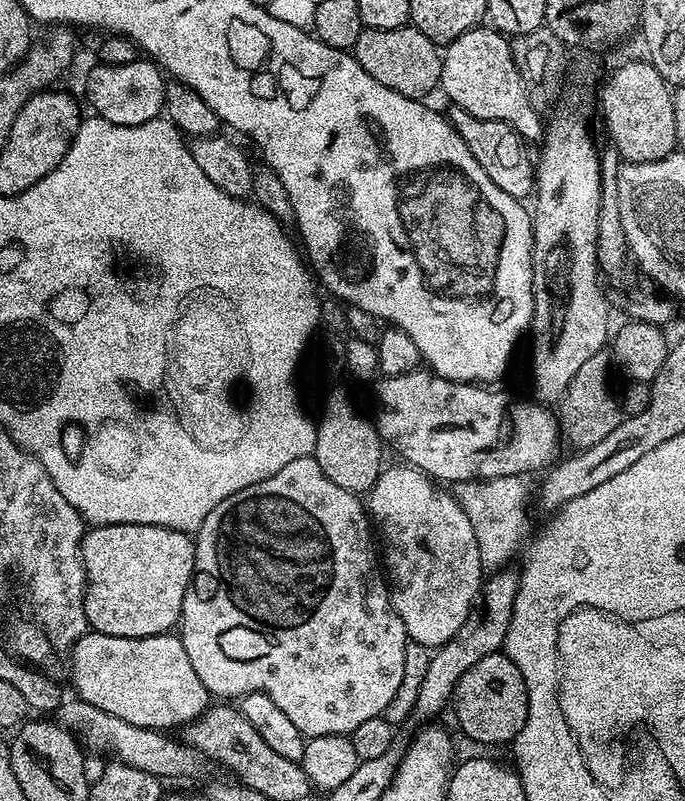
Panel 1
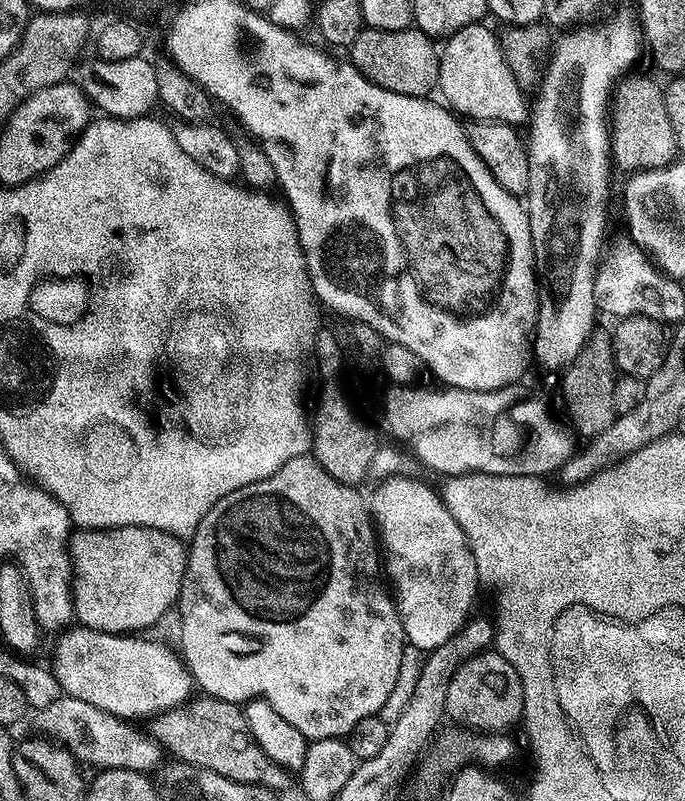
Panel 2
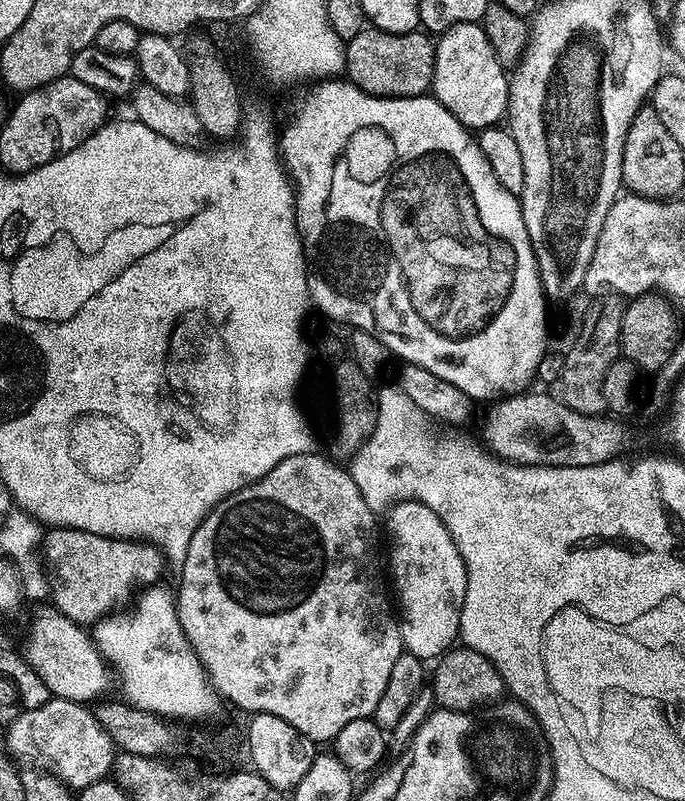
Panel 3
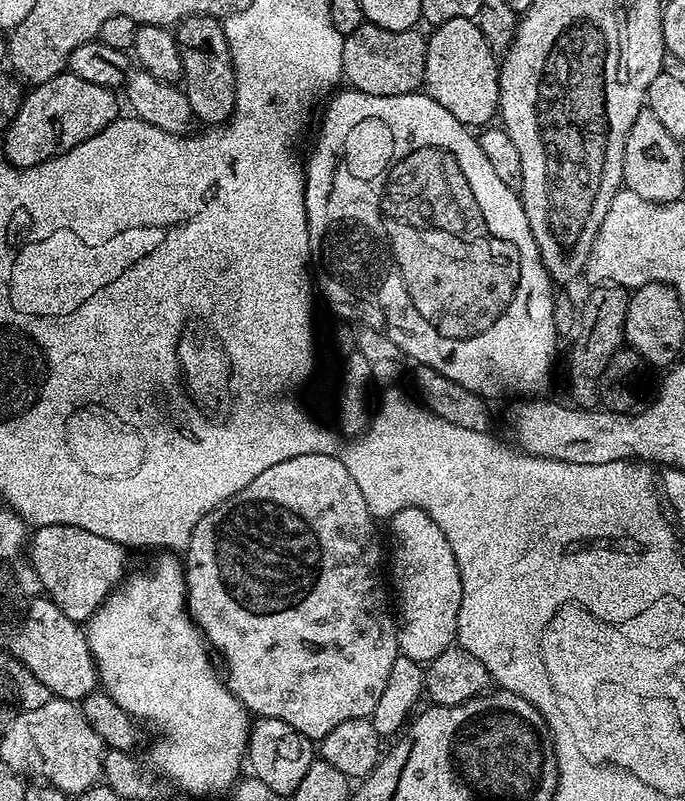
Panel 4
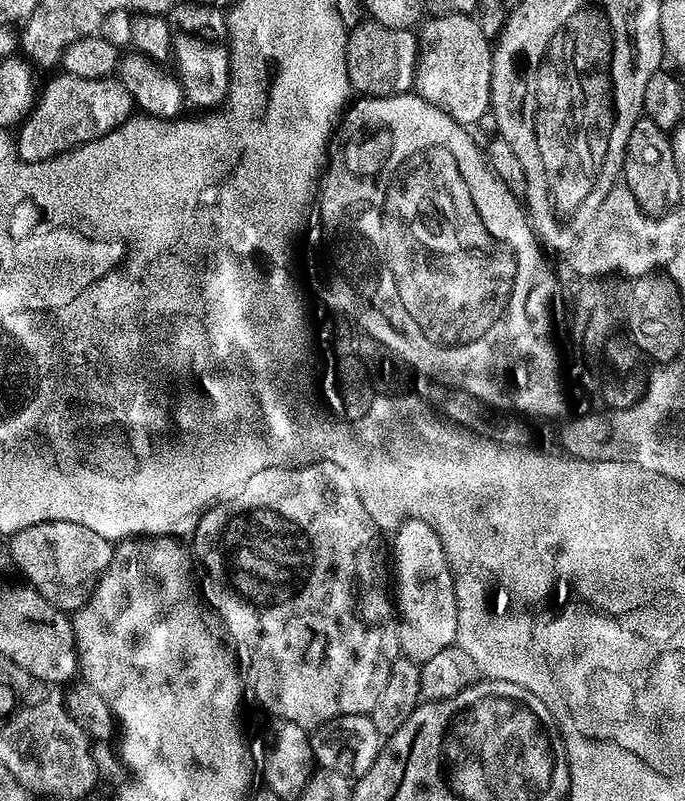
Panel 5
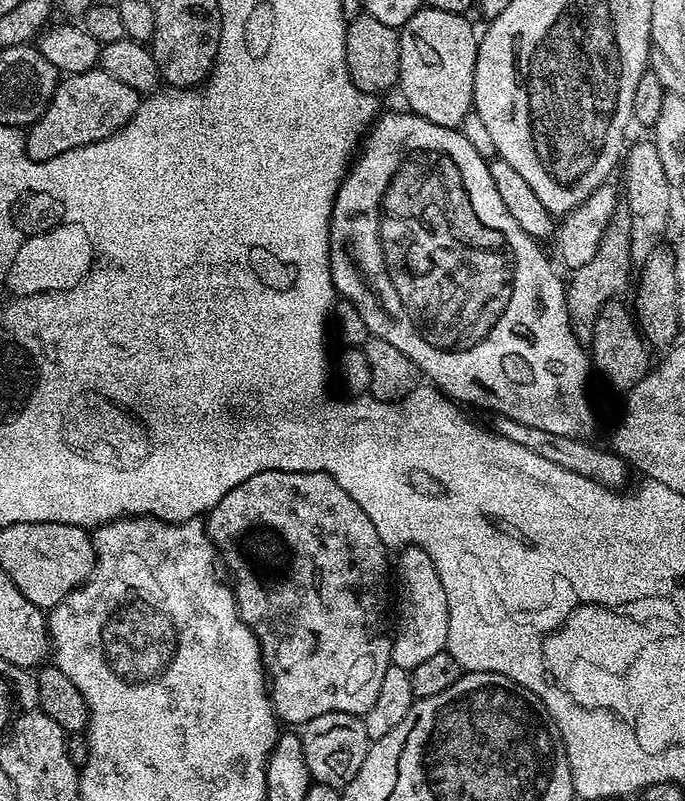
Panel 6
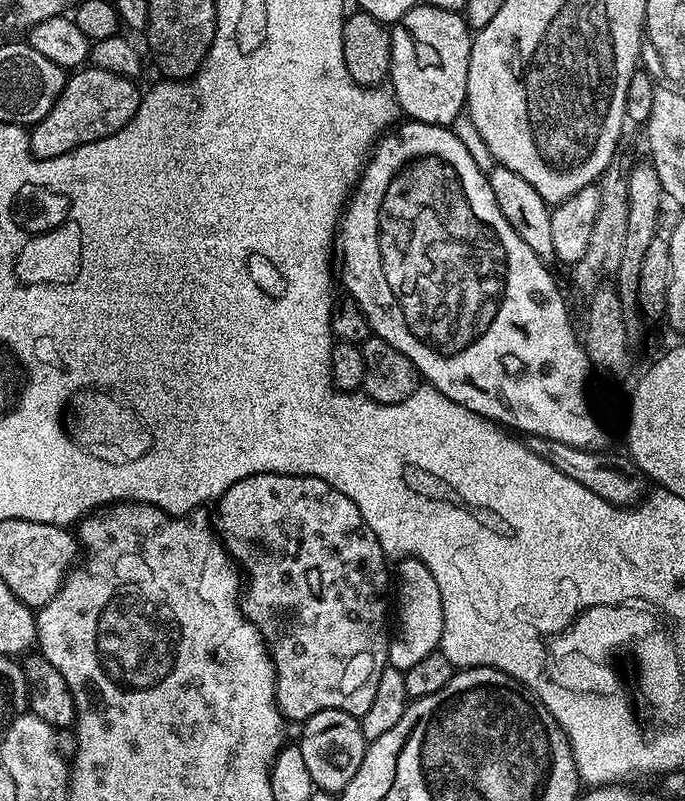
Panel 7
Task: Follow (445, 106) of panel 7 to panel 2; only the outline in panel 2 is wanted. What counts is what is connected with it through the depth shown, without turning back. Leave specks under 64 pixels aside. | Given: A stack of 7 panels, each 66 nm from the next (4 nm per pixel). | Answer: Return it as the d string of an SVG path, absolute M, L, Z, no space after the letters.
M487 23L471 24L458 30L443 41L440 52L439 95L443 103L457 117L475 122L478 120L501 120L503 124L520 126L530 115L529 105L524 104L522 86L510 74L506 58L500 49L497 33L487 28Z

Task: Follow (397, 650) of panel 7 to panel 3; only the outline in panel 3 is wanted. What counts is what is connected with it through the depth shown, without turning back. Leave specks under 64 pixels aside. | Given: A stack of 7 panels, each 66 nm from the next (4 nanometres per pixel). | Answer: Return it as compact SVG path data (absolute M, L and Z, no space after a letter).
M401 500L387 509L386 516L388 516L388 532L396 543L392 548L392 580L396 583L394 596L398 601L400 636L410 654L414 654L419 660L432 662L449 651L457 643L460 635L460 619L468 582L464 559L450 530L446 530L442 518L438 518L438 514L423 501Z

